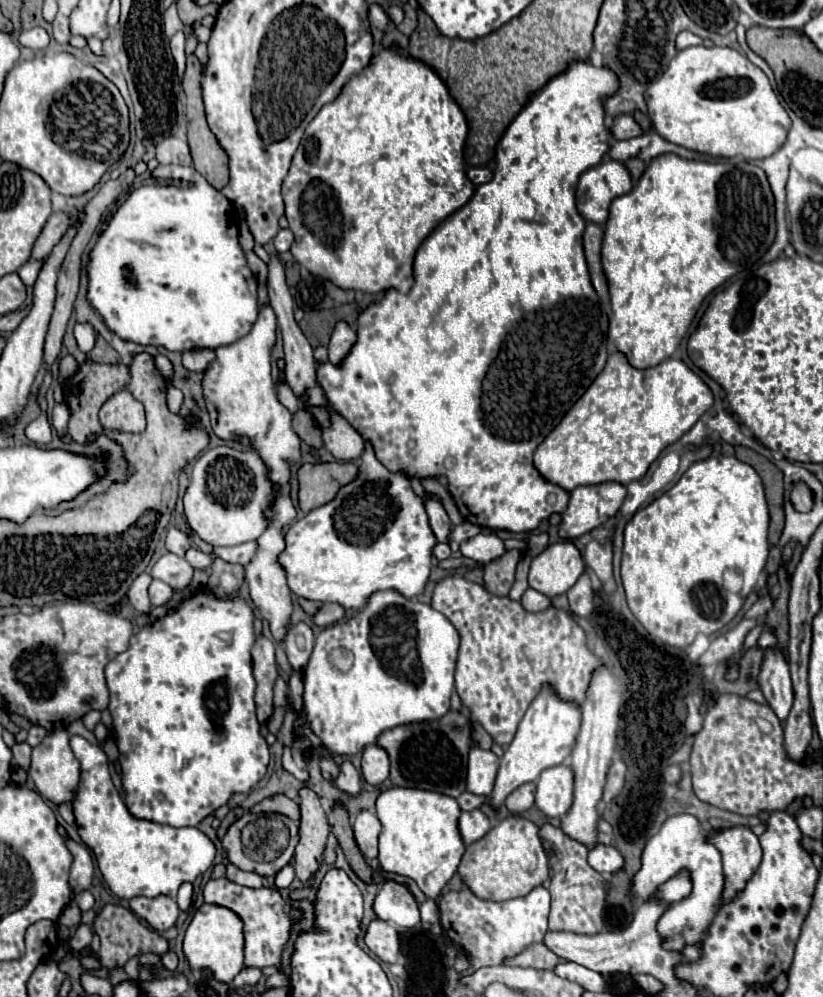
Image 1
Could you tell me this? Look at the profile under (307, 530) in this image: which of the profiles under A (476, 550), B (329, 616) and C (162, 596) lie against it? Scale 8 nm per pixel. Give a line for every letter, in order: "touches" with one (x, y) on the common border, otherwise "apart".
A: apart
B: touches (335, 602)
C: apart

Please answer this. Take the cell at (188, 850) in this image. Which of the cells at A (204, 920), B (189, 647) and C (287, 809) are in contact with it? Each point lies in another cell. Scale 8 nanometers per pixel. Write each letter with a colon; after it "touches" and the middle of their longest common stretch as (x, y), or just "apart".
A: apart
B: touches (150, 820)
C: apart

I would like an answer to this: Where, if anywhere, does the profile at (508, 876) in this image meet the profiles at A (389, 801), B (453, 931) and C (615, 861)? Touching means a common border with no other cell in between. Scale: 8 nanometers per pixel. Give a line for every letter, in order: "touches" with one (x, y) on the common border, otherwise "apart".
A: touches (461, 860)
B: touches (496, 900)
C: apart

